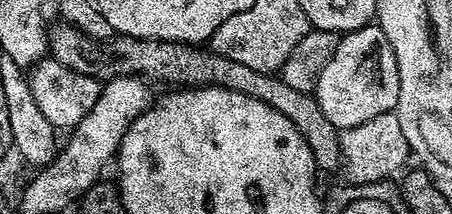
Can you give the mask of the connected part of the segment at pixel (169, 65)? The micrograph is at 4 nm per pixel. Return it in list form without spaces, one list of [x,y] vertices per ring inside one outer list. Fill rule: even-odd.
[[[63,21],[57,22],[49,30],[48,42],[51,58],[78,73],[101,81],[134,75],[148,81],[169,79],[172,85],[225,87],[236,93],[246,93],[248,97],[269,103],[291,121],[298,133],[302,133],[306,145],[310,145],[310,153],[321,172],[332,171],[335,167],[337,170],[341,166],[340,131],[326,117],[326,113],[322,113],[322,105],[318,105],[315,94],[293,89],[286,85],[286,81],[280,78],[279,74],[250,69],[250,65],[230,61],[230,57],[222,57],[204,45],[139,39],[129,35],[116,35],[107,41],[91,39],[77,27]]]

